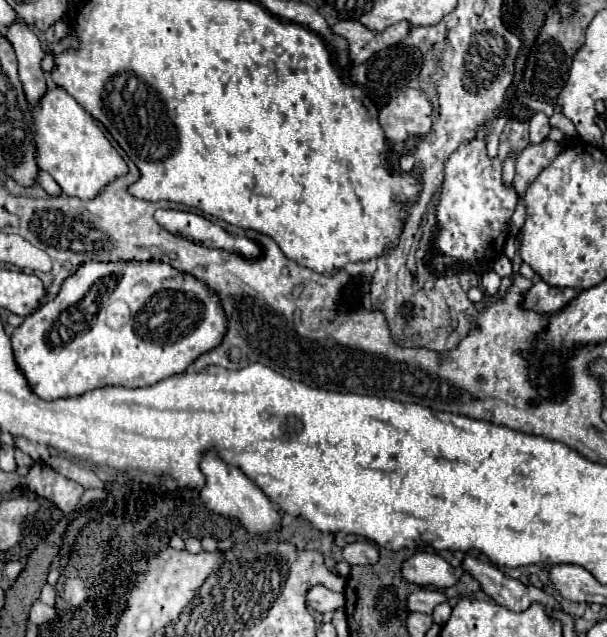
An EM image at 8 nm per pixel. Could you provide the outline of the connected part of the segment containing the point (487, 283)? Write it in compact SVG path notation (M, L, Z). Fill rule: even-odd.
M488 270L482 276L482 284L484 284L486 294L496 294L498 292L498 286L500 286L500 276L494 270Z

